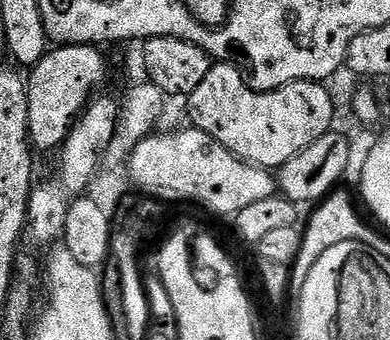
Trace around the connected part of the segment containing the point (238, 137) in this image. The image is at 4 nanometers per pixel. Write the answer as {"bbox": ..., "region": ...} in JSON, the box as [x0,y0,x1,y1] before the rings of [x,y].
{"bbox":[187,63,333,171],"region":[[[224,63],[210,64],[203,83],[195,87],[195,91],[187,98],[189,117],[192,128],[201,129],[211,139],[223,143],[227,151],[231,151],[239,159],[249,161],[260,169],[270,171],[280,170],[299,151],[311,147],[315,139],[327,135],[333,128],[333,97],[325,90],[326,86],[320,81],[293,81],[282,89],[273,89],[270,93],[256,93],[249,88],[234,65]]]}

